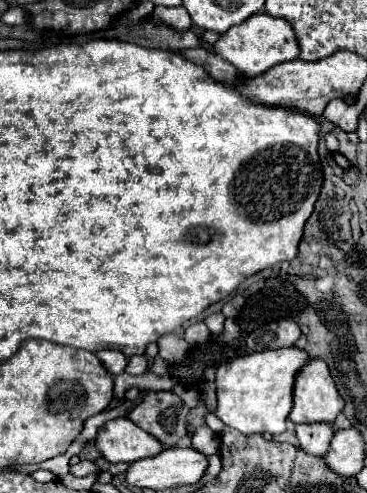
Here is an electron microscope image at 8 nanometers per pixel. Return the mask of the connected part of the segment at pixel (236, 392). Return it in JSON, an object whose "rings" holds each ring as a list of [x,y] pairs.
{"rings":[[[299,347],[269,349],[261,353],[249,353],[221,365],[217,369],[217,417],[243,435],[253,433],[283,433],[285,419],[293,409],[293,381],[297,371],[309,363],[309,353]]]}

